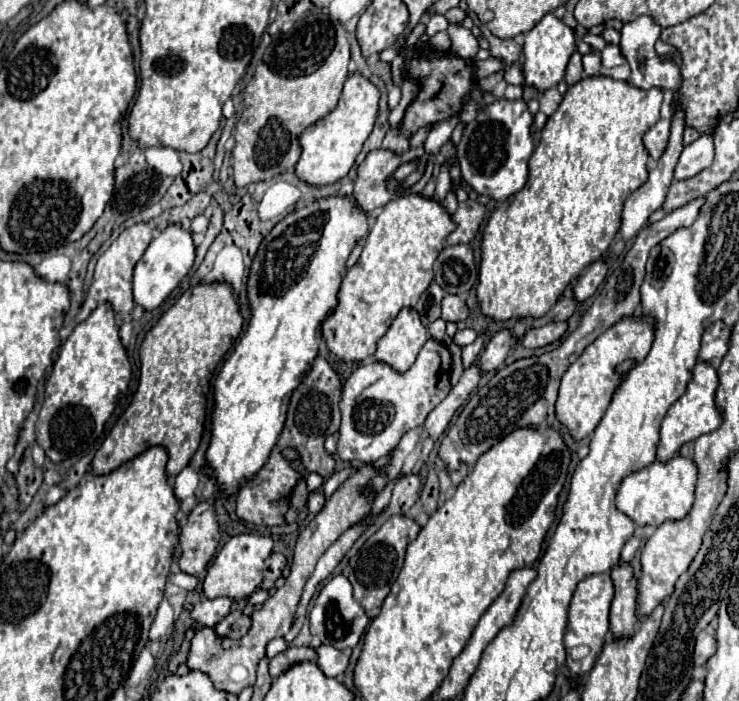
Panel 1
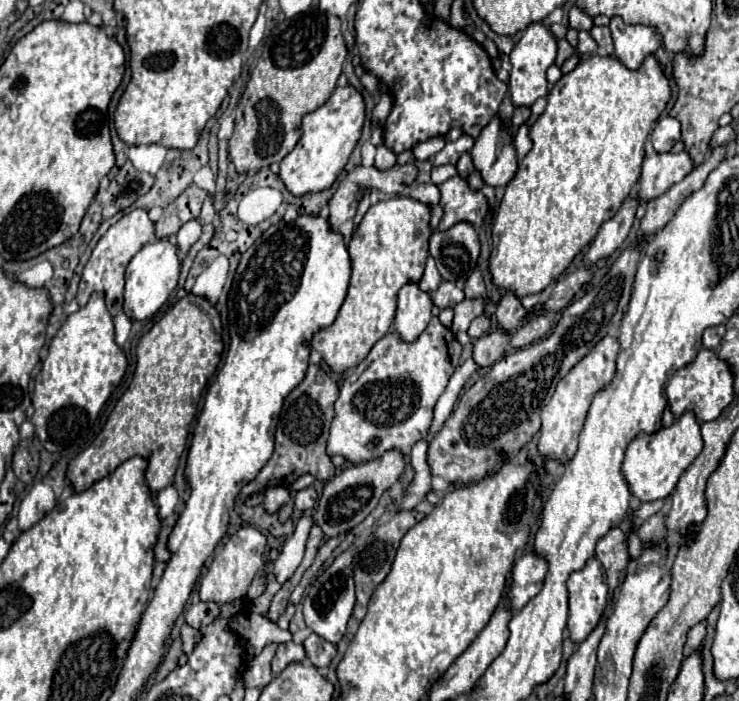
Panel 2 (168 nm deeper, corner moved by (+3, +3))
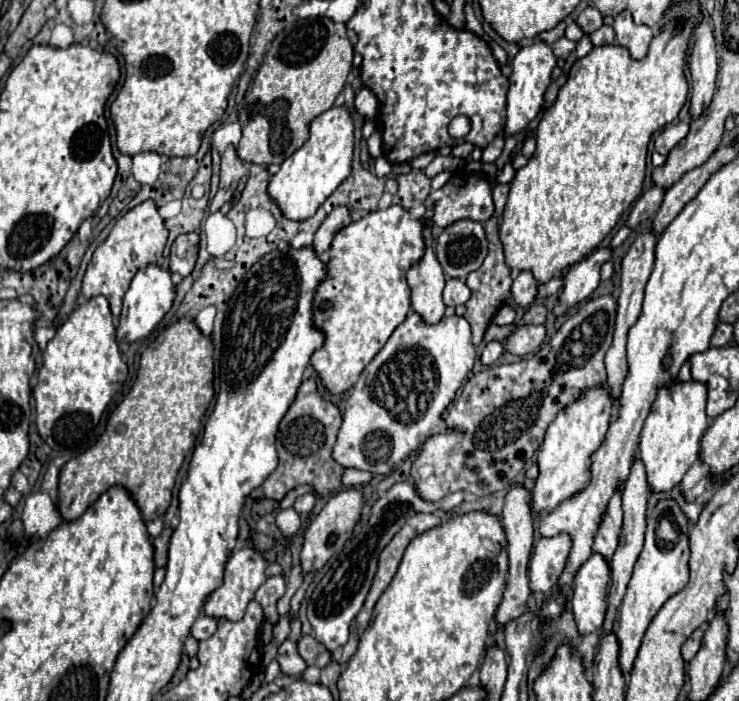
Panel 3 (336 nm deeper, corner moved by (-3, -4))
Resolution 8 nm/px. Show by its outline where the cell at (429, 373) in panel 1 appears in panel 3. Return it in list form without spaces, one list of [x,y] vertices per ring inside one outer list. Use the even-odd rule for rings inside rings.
[[[410,312],[408,318],[392,332],[384,348],[364,368],[358,384],[352,388],[346,400],[346,412],[332,458],[346,468],[368,470],[372,474],[390,474],[402,460],[418,450],[426,438],[446,432],[442,412],[454,400],[456,390],[470,374],[474,360],[476,348],[470,342],[470,324],[464,316],[444,316],[438,324],[426,324],[416,312]]]

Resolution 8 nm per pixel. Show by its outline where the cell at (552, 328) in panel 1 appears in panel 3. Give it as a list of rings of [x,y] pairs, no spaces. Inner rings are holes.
[[[518,324],[518,328],[504,338],[502,346],[506,348],[506,352],[512,352],[516,356],[526,356],[526,354],[534,354],[540,348],[544,336],[546,336],[544,326]]]

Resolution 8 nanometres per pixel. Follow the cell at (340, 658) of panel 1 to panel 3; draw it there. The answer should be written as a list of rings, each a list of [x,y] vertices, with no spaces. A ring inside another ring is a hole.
[[[302,636],[298,640],[298,654],[304,658],[308,666],[324,668],[330,664],[330,652],[312,636]]]

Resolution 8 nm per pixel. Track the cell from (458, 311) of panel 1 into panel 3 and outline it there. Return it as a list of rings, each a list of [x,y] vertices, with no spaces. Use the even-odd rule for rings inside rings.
[[[450,278],[446,282],[446,288],[444,288],[444,304],[446,306],[464,304],[464,302],[468,302],[468,298],[470,298],[470,288],[466,286],[466,282],[462,282],[458,278]]]

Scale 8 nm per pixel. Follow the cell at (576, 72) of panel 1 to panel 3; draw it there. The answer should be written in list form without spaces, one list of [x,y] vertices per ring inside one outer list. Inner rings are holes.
[[[560,38],[558,42],[552,44],[552,50],[558,58],[568,58],[568,54],[574,50],[574,46],[576,46],[576,42],[572,42],[568,38]]]

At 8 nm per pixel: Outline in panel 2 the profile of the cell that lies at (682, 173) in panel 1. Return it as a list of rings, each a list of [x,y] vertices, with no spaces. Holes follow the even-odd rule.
[[[686,151],[648,155],[642,165],[638,197],[642,201],[650,201],[662,195],[674,183],[682,181],[692,169],[694,169],[694,161]]]

